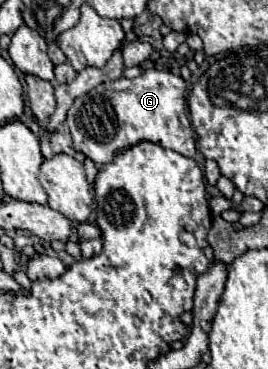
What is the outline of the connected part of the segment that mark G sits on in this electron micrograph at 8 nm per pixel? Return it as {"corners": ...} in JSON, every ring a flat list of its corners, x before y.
{"corners":[[156,67,146,69,136,79,120,77,94,87,74,101,66,121,72,133,74,149,100,167,110,163,120,151,130,149,140,141,158,143,184,157,194,157,196,153,194,131,186,111,186,83,182,77]]}

